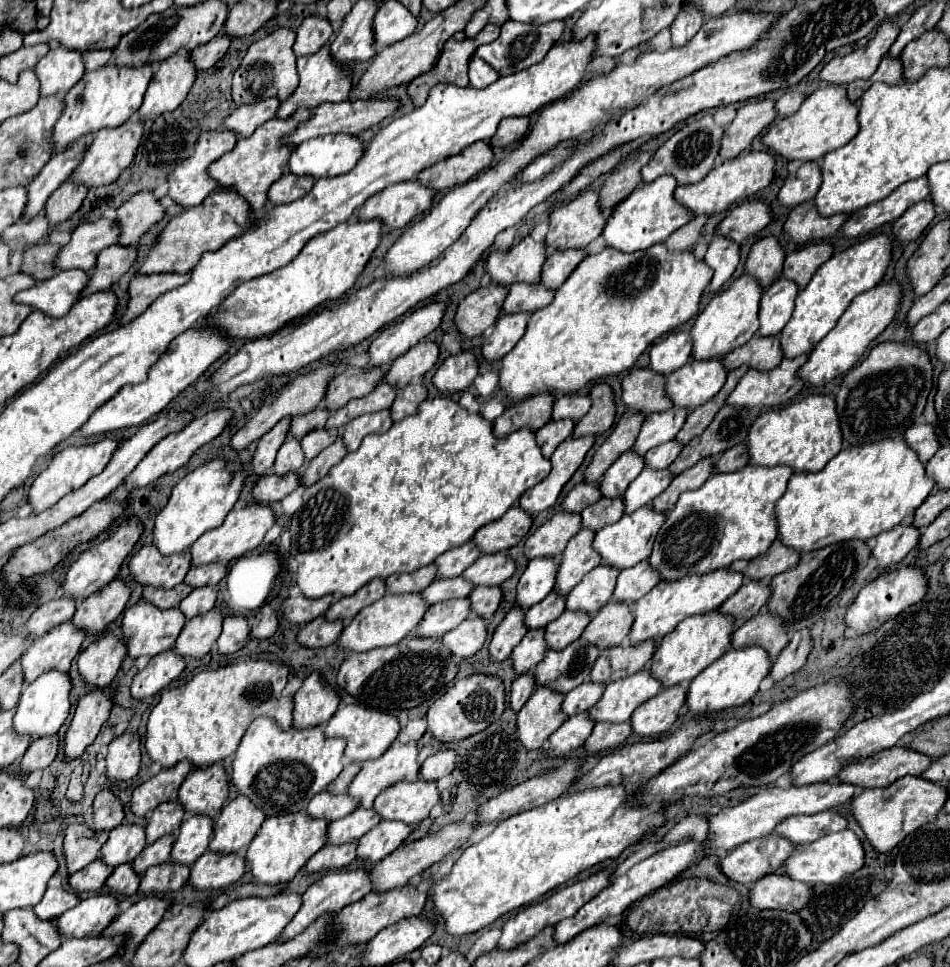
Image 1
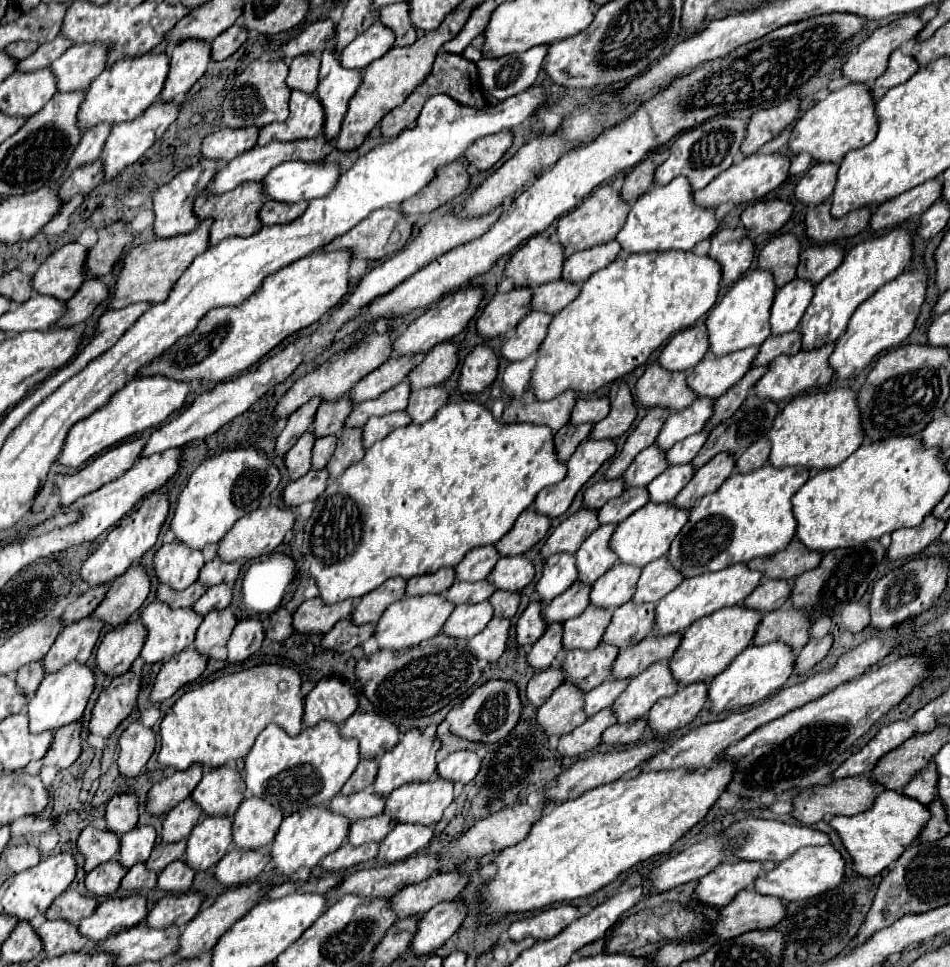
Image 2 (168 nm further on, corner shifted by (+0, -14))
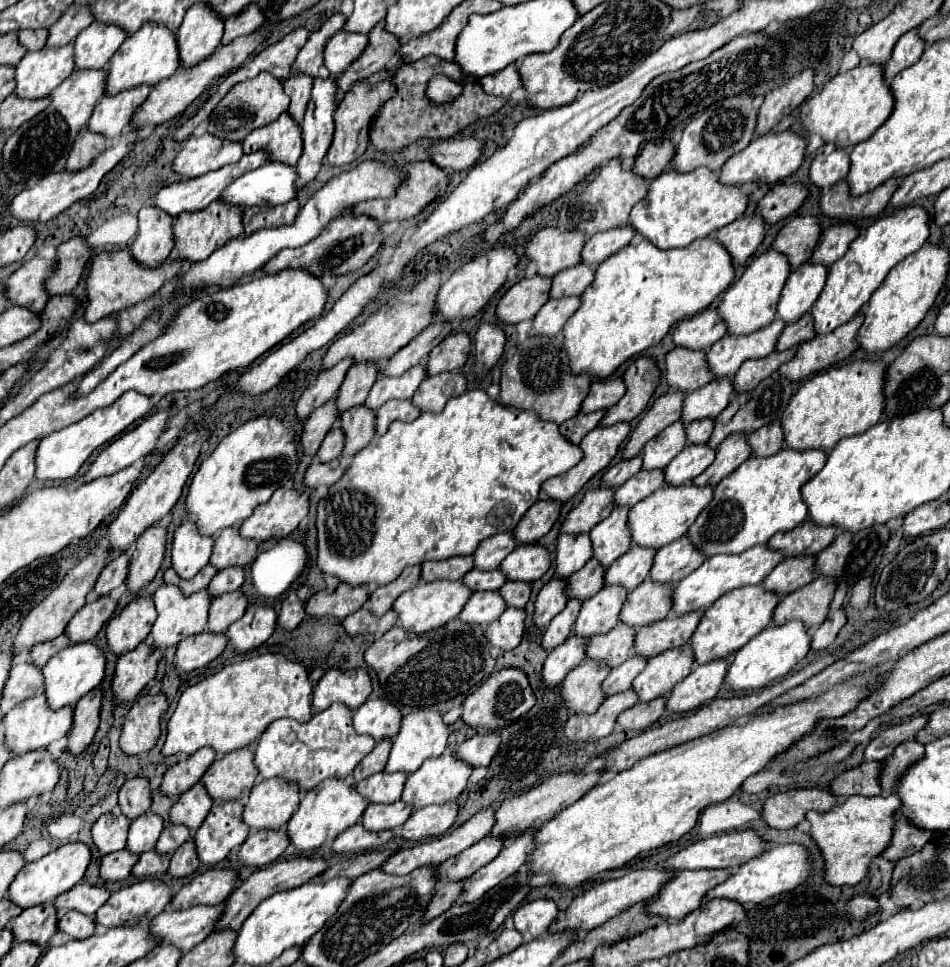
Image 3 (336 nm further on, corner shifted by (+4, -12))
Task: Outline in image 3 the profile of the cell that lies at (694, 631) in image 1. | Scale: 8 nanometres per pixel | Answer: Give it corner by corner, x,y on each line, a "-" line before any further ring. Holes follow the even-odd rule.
762,585
738,589
738,593
726,593
704,611
694,635
690,637
688,645
694,651
694,663
704,665
718,659
732,657
740,647
744,647
754,635
758,635
764,627
768,627
772,619
772,611
778,605
778,595
764,591

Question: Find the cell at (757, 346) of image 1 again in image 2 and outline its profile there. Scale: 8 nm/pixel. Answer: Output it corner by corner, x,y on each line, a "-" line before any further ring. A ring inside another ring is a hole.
800,329
784,335
770,335
764,345
760,345
760,353
754,361
754,365
768,365
778,355
790,355
798,353
802,349
802,333

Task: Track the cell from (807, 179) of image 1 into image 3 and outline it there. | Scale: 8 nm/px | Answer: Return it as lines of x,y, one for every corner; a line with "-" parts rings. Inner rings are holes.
836,149
830,155
816,155
810,165
810,181
818,187
832,187
834,183
842,181
850,169
850,159
846,149

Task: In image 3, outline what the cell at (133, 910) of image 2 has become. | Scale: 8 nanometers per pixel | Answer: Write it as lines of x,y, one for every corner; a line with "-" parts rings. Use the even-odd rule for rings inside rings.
138,881
130,887
124,887
110,895
110,899
96,911
96,925
120,927
120,925
138,925
144,919
150,919
166,909
170,903
170,887
162,881

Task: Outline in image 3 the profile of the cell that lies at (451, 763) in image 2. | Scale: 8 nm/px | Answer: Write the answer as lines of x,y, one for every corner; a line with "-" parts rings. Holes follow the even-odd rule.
486,733
486,735
474,735
472,739
464,741
462,745
458,745
456,749
456,757
464,763
468,763
470,767
488,767
494,753
498,751
498,737
496,733

